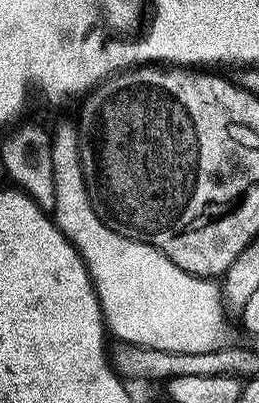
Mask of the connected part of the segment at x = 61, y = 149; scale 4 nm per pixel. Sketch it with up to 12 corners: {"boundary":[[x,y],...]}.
{"boundary":[[80,132],[52,135],[54,222],[119,342],[221,346],[226,300],[94,209]]}

